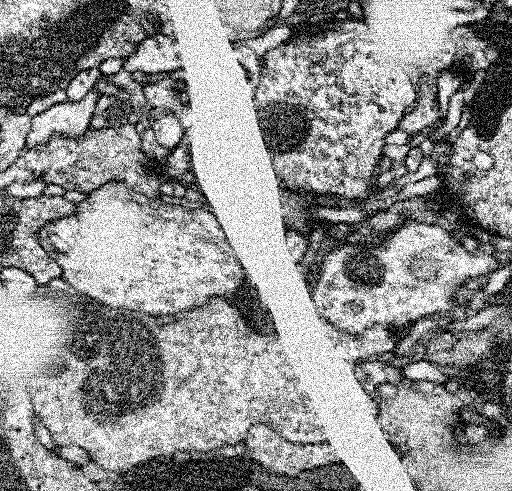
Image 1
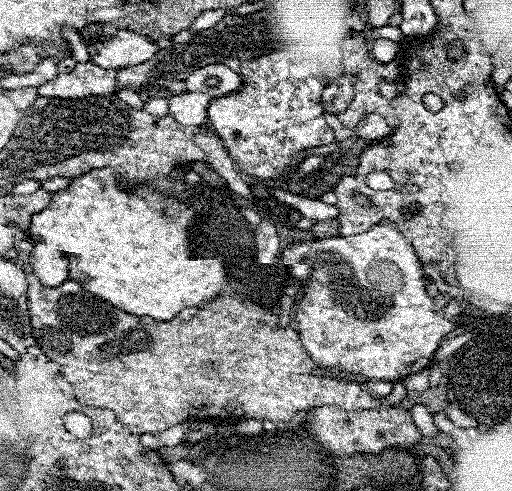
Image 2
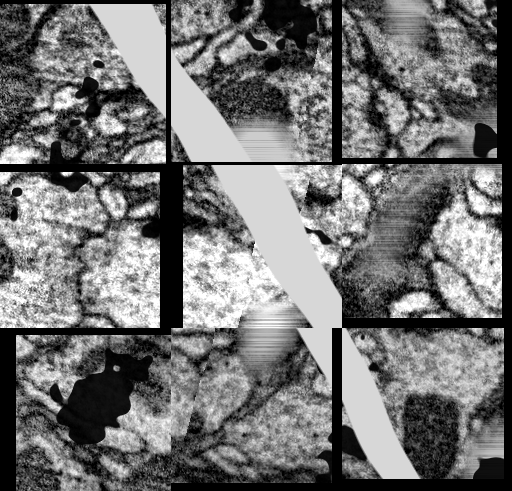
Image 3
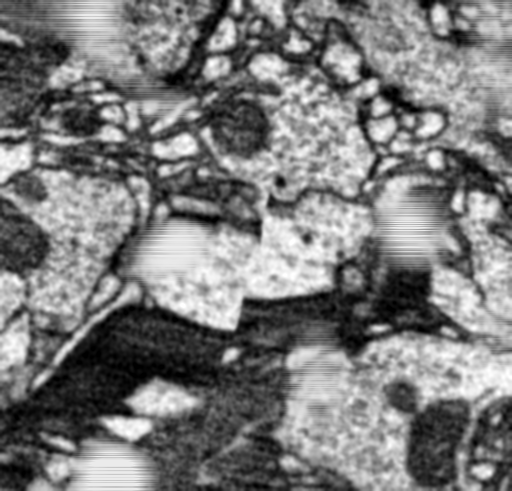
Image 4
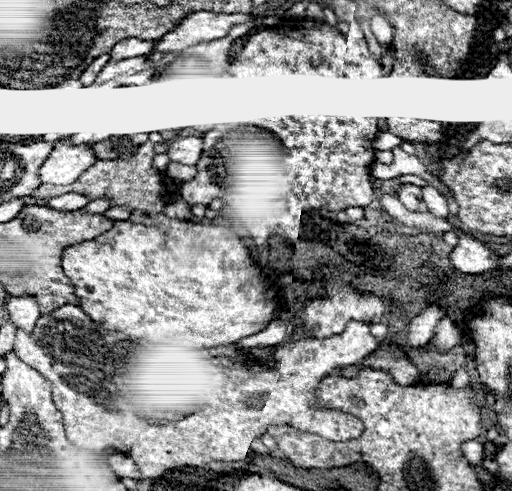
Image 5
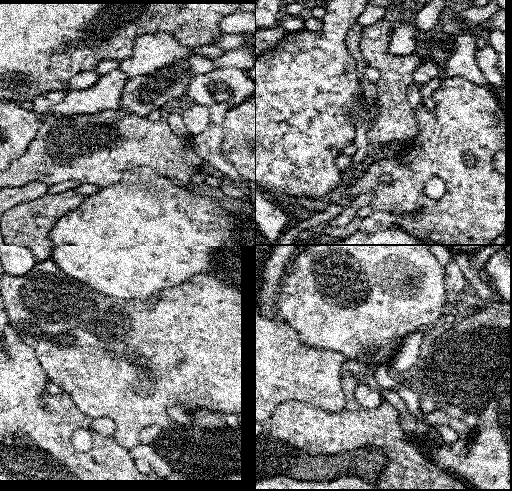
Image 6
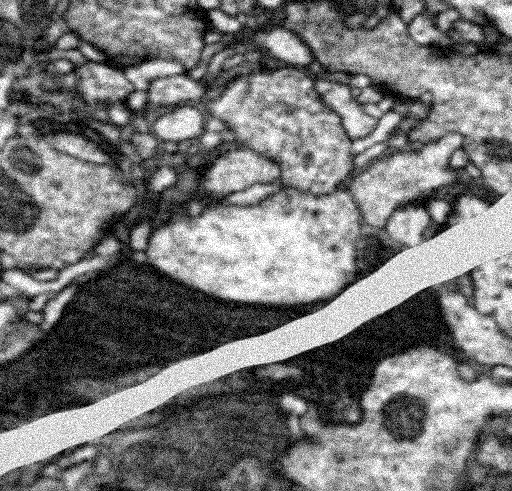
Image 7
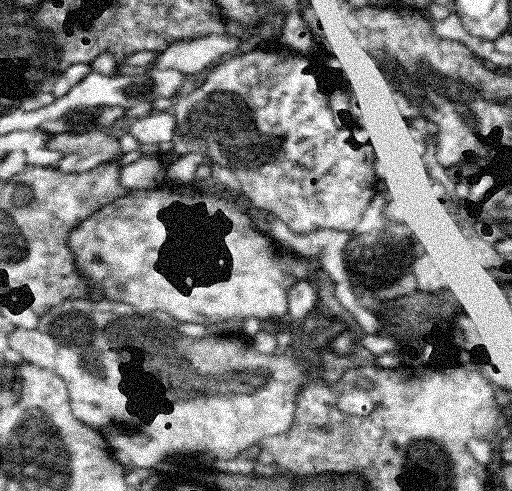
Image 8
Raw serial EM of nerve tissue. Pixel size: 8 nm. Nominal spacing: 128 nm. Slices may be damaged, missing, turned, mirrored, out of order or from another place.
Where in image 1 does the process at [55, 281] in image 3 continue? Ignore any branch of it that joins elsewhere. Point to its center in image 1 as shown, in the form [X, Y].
[3, 232]

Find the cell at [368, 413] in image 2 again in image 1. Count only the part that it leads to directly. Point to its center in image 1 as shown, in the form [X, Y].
[425, 422]

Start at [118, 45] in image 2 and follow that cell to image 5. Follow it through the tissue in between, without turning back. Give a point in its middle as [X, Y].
[201, 27]

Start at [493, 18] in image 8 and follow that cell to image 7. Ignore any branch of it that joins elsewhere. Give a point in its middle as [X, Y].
[444, 22]

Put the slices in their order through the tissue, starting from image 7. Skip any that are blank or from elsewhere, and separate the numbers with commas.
7, 4, 3, 8, 5, 1, 6, 2

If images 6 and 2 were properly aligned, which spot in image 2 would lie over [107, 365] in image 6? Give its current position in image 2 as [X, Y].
[140, 382]

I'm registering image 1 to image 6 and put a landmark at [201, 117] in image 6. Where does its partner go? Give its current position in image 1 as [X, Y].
[174, 128]

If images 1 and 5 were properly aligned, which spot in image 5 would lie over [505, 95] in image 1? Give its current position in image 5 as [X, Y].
[481, 72]

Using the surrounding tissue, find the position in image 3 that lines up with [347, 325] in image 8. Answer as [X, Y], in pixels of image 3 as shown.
[355, 286]

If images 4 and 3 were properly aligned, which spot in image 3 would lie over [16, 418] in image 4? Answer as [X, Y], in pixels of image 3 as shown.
[25, 426]

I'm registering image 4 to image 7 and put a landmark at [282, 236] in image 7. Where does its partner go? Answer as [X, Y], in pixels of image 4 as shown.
[296, 236]

